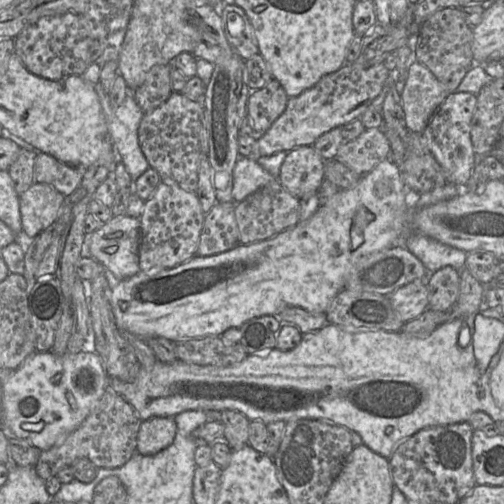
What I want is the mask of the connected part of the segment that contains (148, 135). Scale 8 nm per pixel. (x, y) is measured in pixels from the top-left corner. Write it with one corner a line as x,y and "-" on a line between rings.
173,91
163,104
144,114
138,130
139,144
149,166
160,174
163,181
172,181
194,193
198,186
198,166
202,155
199,132
203,118
201,101

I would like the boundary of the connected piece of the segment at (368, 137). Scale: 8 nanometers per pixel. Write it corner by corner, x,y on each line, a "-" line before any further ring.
366,128
355,139
343,142
335,159
356,173
364,175
390,157
390,143
378,128

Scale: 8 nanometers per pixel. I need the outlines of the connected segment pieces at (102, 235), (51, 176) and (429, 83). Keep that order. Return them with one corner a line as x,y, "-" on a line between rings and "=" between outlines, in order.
128,215
113,216
100,228
91,234
89,252
91,257
99,261
115,280
129,278
138,272
139,245
141,236
141,223
139,218
=
38,152
34,163
35,182
53,186
65,197
81,184
86,169
59,161
52,155
=
415,59
408,68
402,92
407,128
411,132
422,133
449,93
435,75

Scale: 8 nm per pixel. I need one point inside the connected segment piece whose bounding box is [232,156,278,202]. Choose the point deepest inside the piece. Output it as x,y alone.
249,176

